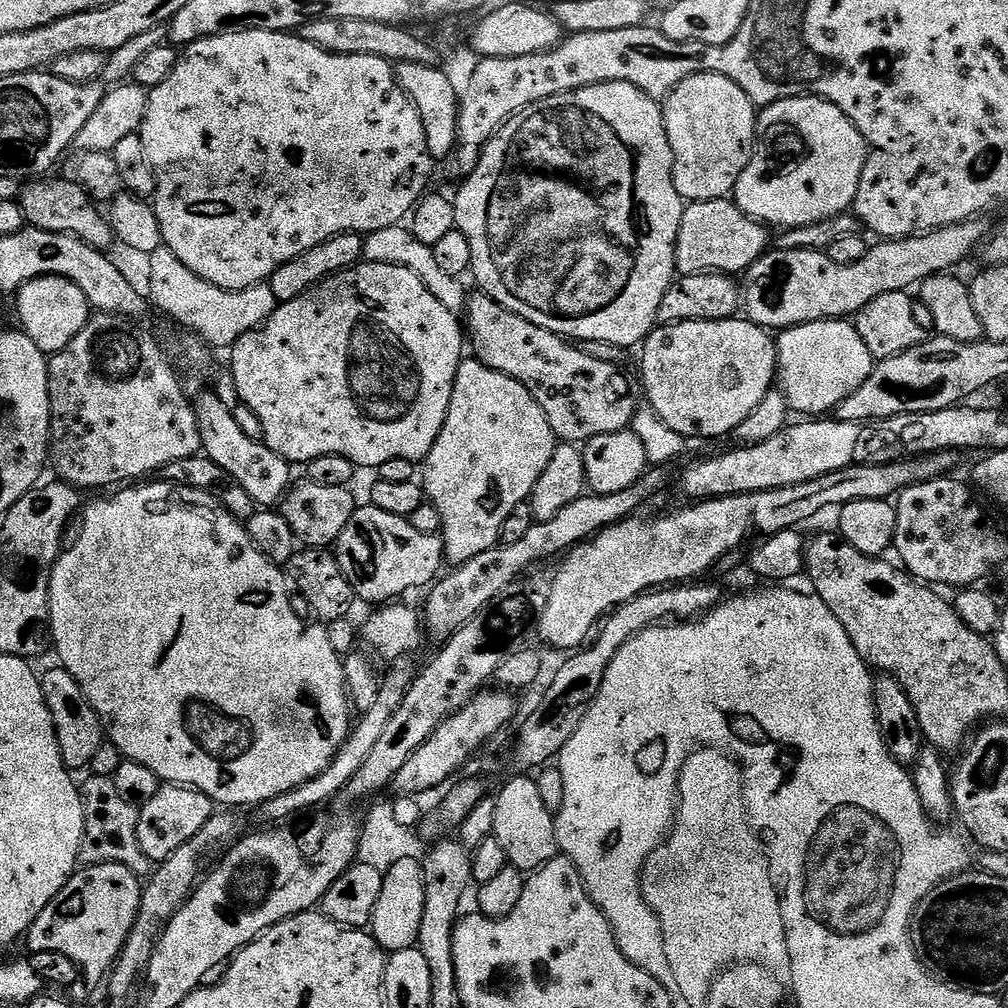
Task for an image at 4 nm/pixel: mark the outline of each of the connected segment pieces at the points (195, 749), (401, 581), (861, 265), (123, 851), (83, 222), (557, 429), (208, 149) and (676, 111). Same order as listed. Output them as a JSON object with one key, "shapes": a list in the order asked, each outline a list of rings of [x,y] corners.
{"shapes":[[[[152,482],[121,487],[108,494],[113,496],[96,500],[88,509],[83,509],[80,537],[73,542],[72,548],[65,547],[61,551],[50,569],[48,615],[51,643],[54,648],[56,644],[59,663],[76,679],[78,686],[82,686],[90,706],[94,706],[104,725],[107,739],[119,750],[123,759],[133,760],[154,770],[161,781],[197,788],[217,805],[259,806],[278,794],[286,794],[302,786],[302,782],[310,782],[310,778],[324,772],[344,745],[350,731],[350,701],[348,688],[344,685],[344,660],[334,646],[330,646],[327,627],[316,622],[304,625],[303,618],[292,605],[290,581],[281,565],[270,562],[270,558],[266,558],[266,554],[254,546],[247,527],[236,520],[220,500],[211,492],[187,488],[185,484],[148,483]]],[[[371,506],[357,507],[350,522],[346,522],[346,530],[336,540],[334,551],[342,574],[346,574],[357,597],[376,604],[372,606],[395,601],[411,588],[427,589],[441,575],[440,567],[446,564],[444,542],[439,535],[422,534],[414,530],[409,517],[386,514],[386,510]]],[[[973,218],[962,224],[923,232],[920,236],[907,236],[901,240],[881,239],[853,264],[834,262],[827,251],[765,251],[749,266],[742,280],[742,304],[745,309],[748,307],[747,319],[760,328],[783,330],[819,320],[855,317],[867,304],[874,302],[876,296],[908,292],[911,284],[920,286],[932,276],[956,270],[976,247],[977,251],[985,243],[984,222]]],[[[89,775],[87,779],[85,784],[82,784],[80,788],[85,814],[84,838],[83,844],[80,847],[81,865],[83,867],[106,864],[124,865],[141,880],[147,879],[154,870],[154,862],[148,859],[146,854],[142,853],[142,848],[138,843],[137,822],[139,820],[139,809],[123,801],[111,777]]],[[[40,178],[29,183],[28,188],[21,196],[18,203],[24,210],[25,221],[31,227],[38,230],[50,230],[54,234],[70,234],[82,242],[86,242],[91,248],[108,250],[111,244],[117,243],[116,235],[112,229],[112,223],[107,215],[99,212],[92,197],[84,193],[84,187],[75,179],[52,180],[53,178]]],[[[476,294],[466,305],[466,332],[470,337],[470,348],[475,359],[488,368],[498,370],[502,374],[512,376],[530,390],[530,394],[542,406],[542,414],[552,427],[552,433],[560,442],[587,442],[595,436],[609,436],[615,432],[623,432],[632,423],[636,415],[638,401],[632,397],[632,384],[620,373],[621,369],[610,362],[602,362],[598,358],[590,358],[583,347],[569,342],[565,337],[546,330],[542,326],[534,326],[526,318],[506,310],[494,298]]],[[[242,30],[207,36],[187,45],[172,67],[172,73],[158,87],[148,92],[148,105],[139,133],[146,158],[156,175],[154,207],[162,226],[164,247],[169,248],[182,262],[190,266],[198,278],[206,278],[222,290],[237,292],[271,280],[274,270],[306,250],[314,250],[322,242],[347,232],[367,234],[386,230],[400,224],[420,203],[424,187],[432,176],[434,161],[426,146],[422,130],[422,114],[414,102],[401,90],[396,81],[396,68],[381,56],[354,54],[343,56],[322,50],[314,42],[306,42],[298,34],[270,30]]],[[[699,72],[688,76],[663,101],[666,138],[672,151],[672,181],[685,202],[697,200],[722,200],[736,191],[736,183],[746,170],[756,143],[757,105],[730,78],[720,72]]]]}

